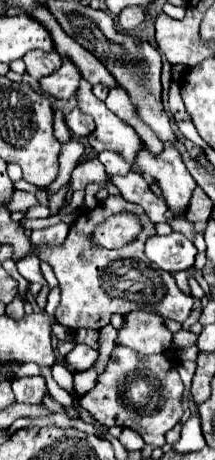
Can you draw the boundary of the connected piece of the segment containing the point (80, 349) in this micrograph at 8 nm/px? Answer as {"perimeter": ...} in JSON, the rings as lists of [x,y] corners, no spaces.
{"perimeter":[[[77,344],[73,348],[73,352],[67,354],[67,362],[73,366],[73,368],[79,368],[79,370],[89,370],[93,368],[93,364],[97,362],[99,358],[99,352],[85,346],[85,344]]]}

